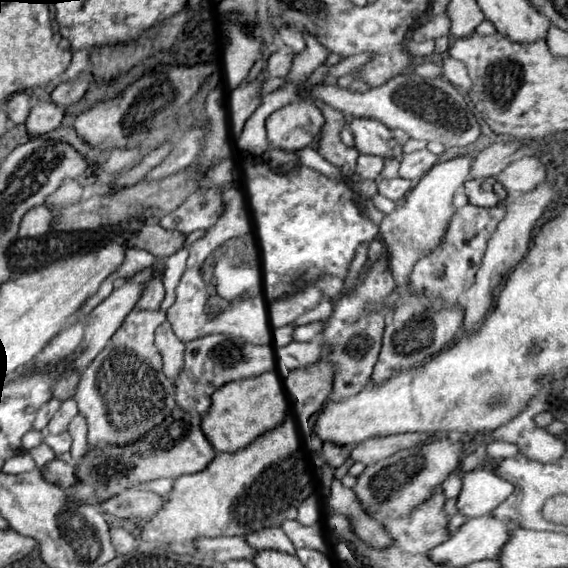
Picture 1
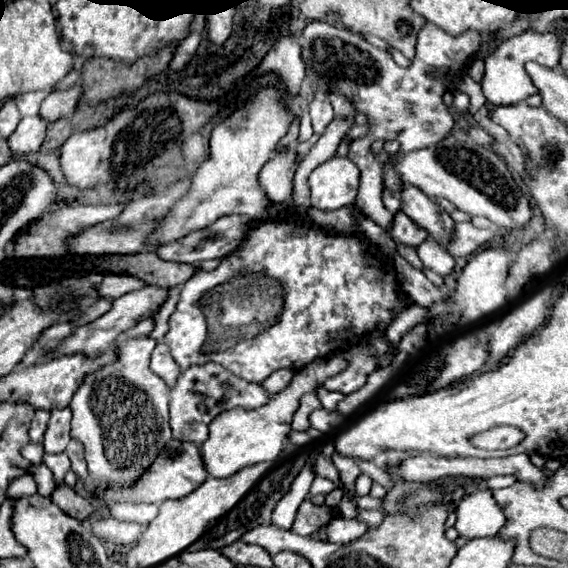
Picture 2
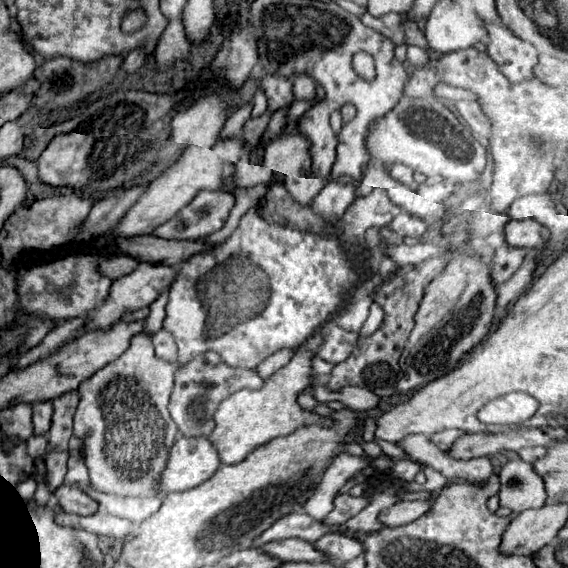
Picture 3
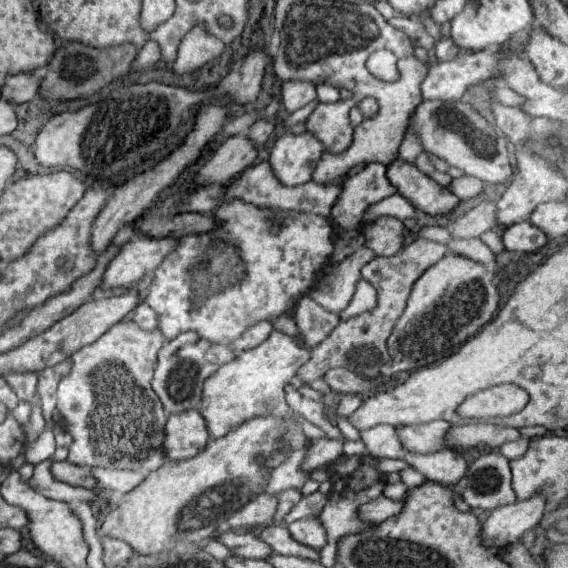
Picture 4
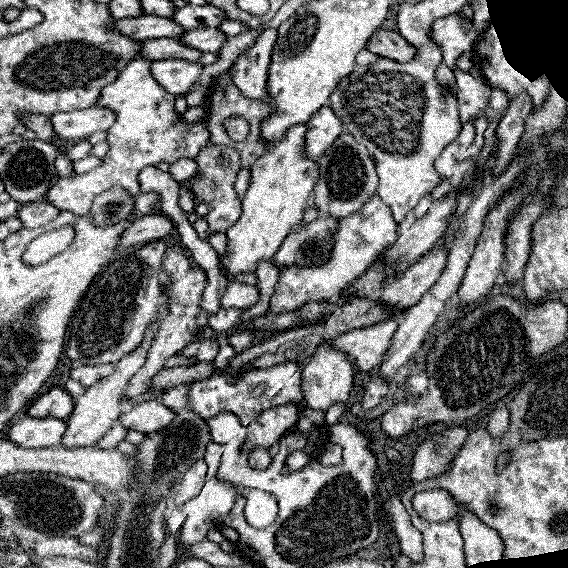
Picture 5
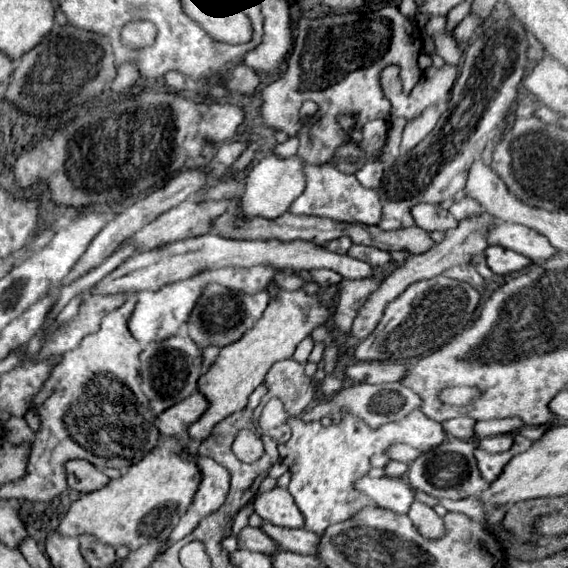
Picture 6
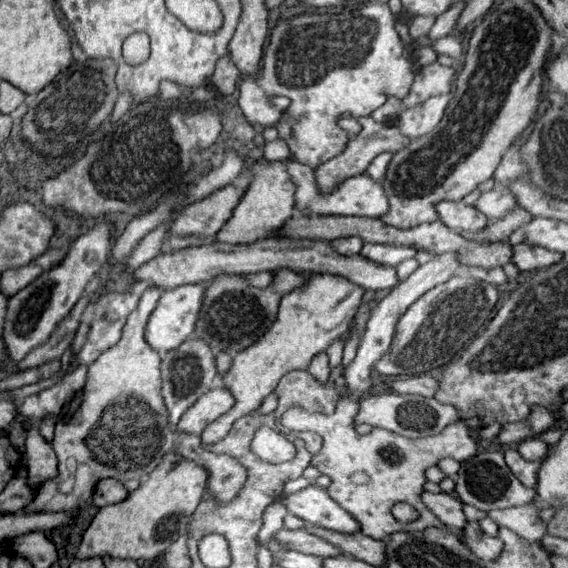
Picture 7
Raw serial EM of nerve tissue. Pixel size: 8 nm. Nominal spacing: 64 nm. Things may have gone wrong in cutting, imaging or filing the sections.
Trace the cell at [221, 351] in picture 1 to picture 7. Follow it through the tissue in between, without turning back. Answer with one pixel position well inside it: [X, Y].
[189, 371]

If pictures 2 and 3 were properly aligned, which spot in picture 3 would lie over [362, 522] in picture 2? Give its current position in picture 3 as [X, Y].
[410, 507]

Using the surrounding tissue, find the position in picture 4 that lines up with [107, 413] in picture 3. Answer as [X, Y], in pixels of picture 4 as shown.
[93, 390]

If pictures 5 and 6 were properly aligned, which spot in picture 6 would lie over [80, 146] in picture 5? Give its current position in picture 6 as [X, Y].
[387, 471]

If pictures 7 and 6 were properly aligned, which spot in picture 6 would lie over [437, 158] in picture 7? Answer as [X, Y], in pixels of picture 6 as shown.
[424, 166]

